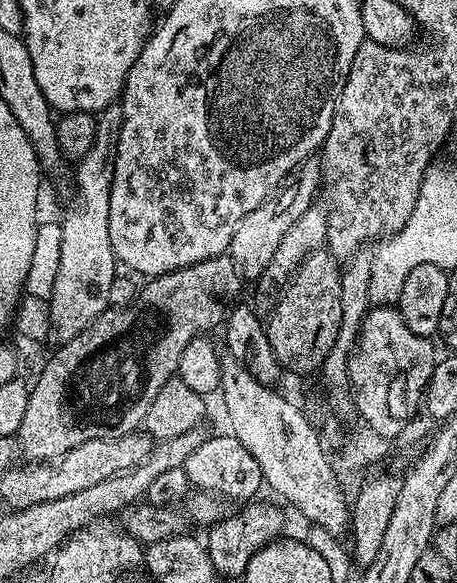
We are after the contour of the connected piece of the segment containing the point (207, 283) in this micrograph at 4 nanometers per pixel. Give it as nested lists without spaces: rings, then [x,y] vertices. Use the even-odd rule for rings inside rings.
[[[224,256],[221,258],[201,260],[192,266],[186,266],[185,268],[174,270],[168,274],[152,277],[148,282],[151,283],[149,283],[144,290],[142,287],[142,289],[136,293],[135,300],[131,305],[107,309],[107,311],[93,324],[89,324],[89,328],[85,328],[77,336],[73,336],[73,340],[62,343],[62,345],[58,347],[59,351],[44,364],[43,371],[40,372],[39,379],[36,380],[35,386],[33,382],[33,385],[30,387],[27,403],[25,404],[25,416],[21,416],[21,424],[19,425],[17,437],[24,459],[30,460],[35,464],[54,462],[56,458],[60,458],[65,452],[77,448],[77,444],[85,444],[85,440],[120,438],[126,434],[136,433],[136,431],[143,426],[143,421],[147,413],[153,408],[153,400],[157,400],[157,394],[161,392],[161,388],[173,377],[176,371],[178,371],[181,352],[185,352],[185,346],[189,344],[189,340],[200,337],[204,332],[211,332],[207,330],[213,329],[218,322],[220,325],[220,323],[226,319],[229,313],[229,307],[236,301],[234,298],[239,294],[241,275],[239,270],[231,263],[230,257]]]

